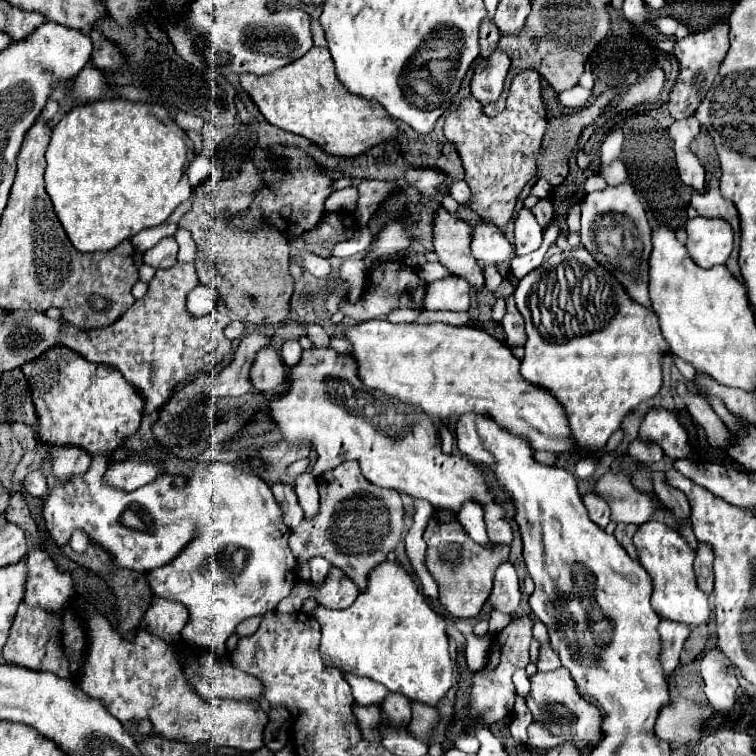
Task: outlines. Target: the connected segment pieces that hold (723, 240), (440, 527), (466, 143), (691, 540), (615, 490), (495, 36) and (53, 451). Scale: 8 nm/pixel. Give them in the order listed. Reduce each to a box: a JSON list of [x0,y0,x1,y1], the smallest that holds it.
[[685,217,733,269],[423,511,509,619],[445,71,547,227],[651,469,697,549],[595,471,657,523],[479,19,501,57],[41,445,91,481]]

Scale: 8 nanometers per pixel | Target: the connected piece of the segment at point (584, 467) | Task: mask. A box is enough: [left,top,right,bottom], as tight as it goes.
[577,457,595,479]

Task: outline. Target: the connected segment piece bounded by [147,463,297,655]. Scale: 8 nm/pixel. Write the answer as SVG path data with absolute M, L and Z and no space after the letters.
M211 463L207 467L207 479L211 489L219 491L221 503L215 505L211 519L199 525L197 537L177 555L177 559L149 571L147 579L157 597L181 601L189 609L189 621L181 633L186 643L223 655L227 651L227 637L235 633L235 627L243 619L275 611L277 603L289 595L291 583L297 579L297 559L289 549L289 527L283 523L281 507L277 505L269 483L261 477L237 471L229 463Z

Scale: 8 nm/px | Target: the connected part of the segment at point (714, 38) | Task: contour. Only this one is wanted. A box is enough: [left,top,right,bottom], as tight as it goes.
[667,23,729,119]

